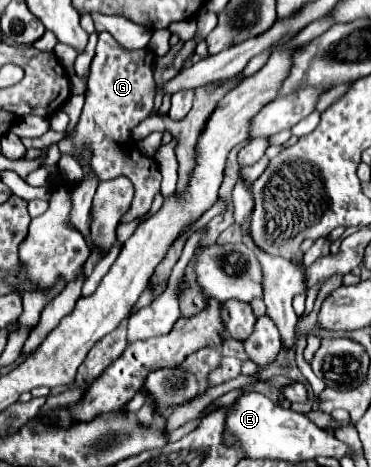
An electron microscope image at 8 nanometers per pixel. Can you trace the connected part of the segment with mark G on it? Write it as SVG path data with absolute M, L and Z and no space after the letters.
M99 33L99 43L95 57L91 61L91 75L87 83L87 95L85 95L85 107L81 113L81 119L77 123L77 129L73 137L65 137L59 141L61 153L73 155L79 153L79 163L83 165L83 171L87 175L87 165L81 157L83 145L89 143L93 151L91 169L99 175L99 179L113 179L117 175L127 175L135 185L135 197L131 203L131 209L125 213L123 223L133 221L141 215L145 215L151 209L153 197L159 191L161 185L161 173L155 159L141 155L137 147L133 147L131 129L141 123L145 117L151 115L153 109L153 97L155 97L155 81L153 81L153 63L155 53L147 49L135 49L127 51L121 47L111 33Z

